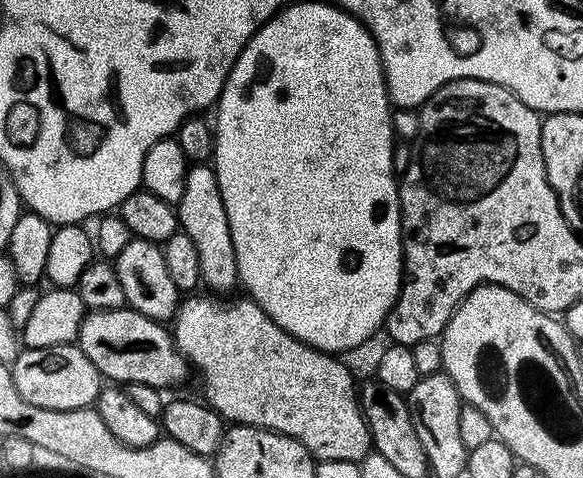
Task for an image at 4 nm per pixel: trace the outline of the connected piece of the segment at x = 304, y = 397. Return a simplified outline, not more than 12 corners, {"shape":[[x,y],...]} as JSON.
{"shape":[[200,294],[171,333],[226,423],[364,462],[342,359],[248,296]]}

